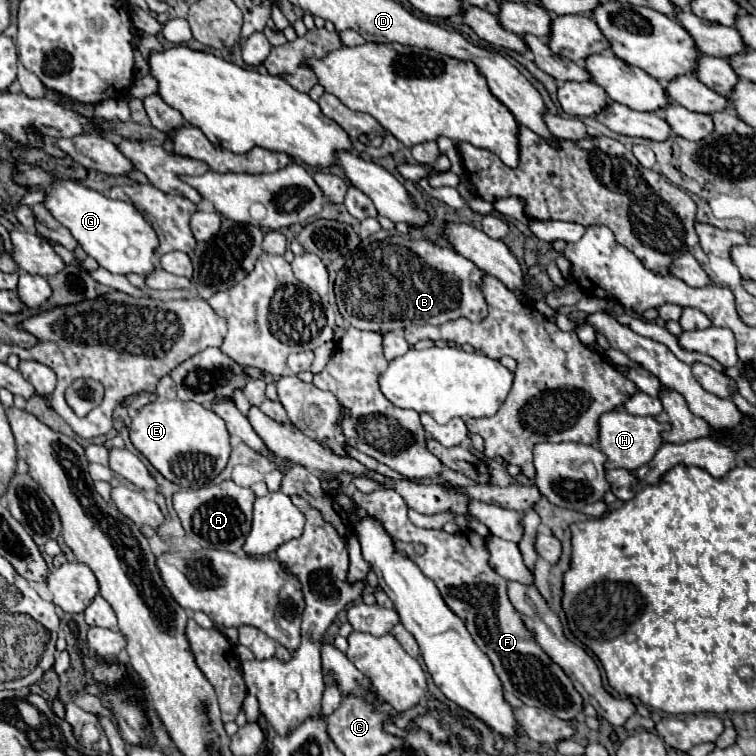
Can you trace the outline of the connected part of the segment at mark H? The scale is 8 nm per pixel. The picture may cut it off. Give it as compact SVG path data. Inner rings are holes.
M607 412L599 418L599 446L607 456L607 468L637 470L645 466L663 444L661 432L665 430L653 416L635 416L629 412Z

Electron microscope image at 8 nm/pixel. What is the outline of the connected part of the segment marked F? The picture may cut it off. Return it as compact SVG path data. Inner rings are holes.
M355 490L353 500L361 504L367 514L377 516L395 540L425 544L425 554L415 558L417 566L437 584L447 606L465 622L473 640L489 656L495 672L503 682L505 692L515 694L527 706L541 708L563 720L573 720L581 714L581 694L573 688L563 668L555 664L533 640L529 628L521 620L521 614L509 602L507 580L497 576L497 572L493 572L493 568L489 566L489 550L483 536L477 536L473 530L449 534L445 530L427 530L413 526L407 518L407 504L395 490L377 490L371 494Z

